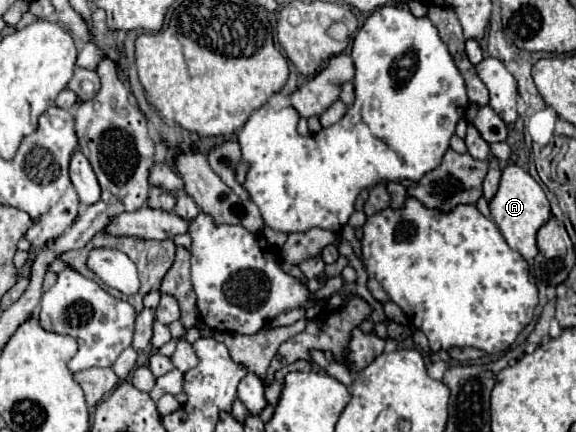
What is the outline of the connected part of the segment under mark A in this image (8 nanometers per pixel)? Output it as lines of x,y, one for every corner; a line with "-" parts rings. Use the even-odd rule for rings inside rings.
507,165
501,175
499,191
491,199
489,209
491,209
493,221
497,223
501,235
505,237
507,245
513,251
521,253
521,257
527,261
535,259
535,255
537,255
535,235
537,235
539,227
543,227
551,219
551,203
543,191
543,187
525,169
521,169
517,165

